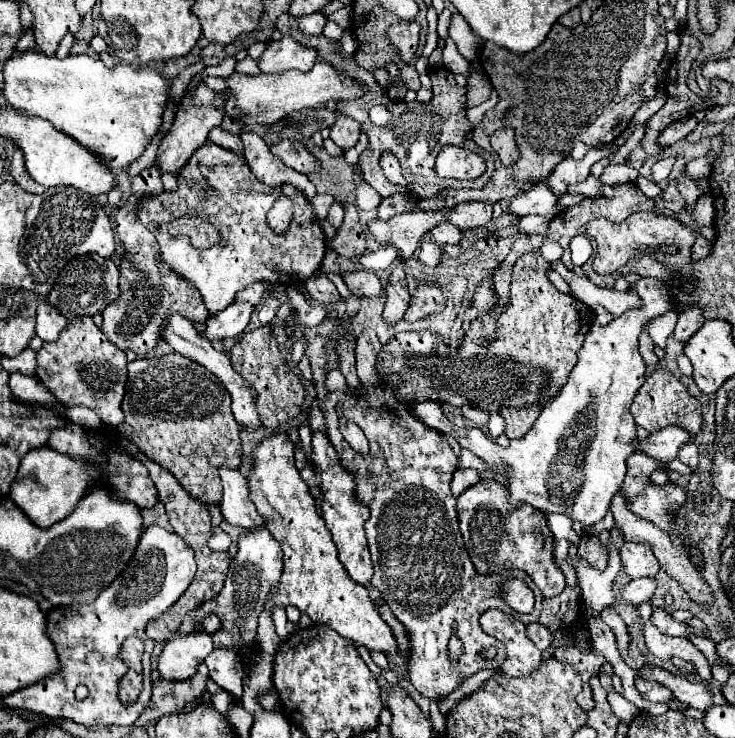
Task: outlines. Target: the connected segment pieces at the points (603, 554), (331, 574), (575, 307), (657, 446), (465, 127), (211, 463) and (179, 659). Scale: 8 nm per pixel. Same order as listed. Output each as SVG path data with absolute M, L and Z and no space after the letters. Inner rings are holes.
M584 535L580 548L578 548L578 556L582 560L586 560L592 568L604 571L608 563L608 551L604 544L601 544L597 536Z
M272 434L254 452L254 470L250 472L250 498L258 512L266 518L268 530L280 542L284 550L284 572L276 594L266 602L262 620L258 622L258 642L266 652L278 650L278 638L274 634L274 624L270 620L270 610L274 606L296 606L306 612L312 622L334 628L340 636L364 644L368 650L378 650L384 654L396 654L396 640L392 630L380 618L376 606L372 604L368 590L354 584L348 572L338 560L332 536L316 512L314 498L308 494L306 482L300 478L294 466L294 446L286 434Z
M538 250L528 252L520 256L512 270L512 286L510 286L510 304L502 312L502 318L498 320L498 332L496 340L490 342L490 352L502 352L506 356L512 356L516 362L532 366L532 368L544 368L550 376L550 386L544 390L542 400L536 406L530 408L502 408L502 418L506 422L504 434L510 440L522 438L528 428L538 418L542 406L554 398L560 388L566 384L566 378L570 370L576 364L576 354L584 344L586 332L590 330L594 322L592 310L582 304L580 300L558 292L552 282L548 280L550 264L540 256Z
M674 424L674 426L666 426L662 430L658 430L656 434L648 436L644 442L638 440L636 448L646 452L648 456L654 456L658 460L670 462L670 460L674 460L678 456L678 450L684 444L692 442L692 440L694 440L694 436L686 428Z
M434 66L434 68L430 68L430 78L432 78L432 84L434 84L434 86L432 86L432 94L434 94L434 96L432 96L430 102L424 102L424 104L418 104L418 102L392 102L386 94L380 92L378 84L376 84L374 78L372 78L366 96L362 96L362 98L358 98L358 100L354 100L354 102L346 102L344 106L340 106L340 112L342 112L344 116L350 116L350 118L358 120L358 122L362 124L362 130L364 130L366 136L368 136L368 146L366 146L366 150L360 154L358 164L360 164L360 170L362 170L364 180L366 180L368 184L372 184L372 188L374 188L380 196L392 196L392 194L398 194L398 192L406 192L404 186L394 186L394 184L384 176L384 172L382 172L382 168L380 168L380 156L382 156L382 152L392 152L392 154L398 158L400 168L402 168L402 176L406 178L410 190L412 190L416 196L420 196L420 198L430 198L430 196L434 196L434 194L446 190L447 184L454 185L453 181L457 180L440 178L440 176L436 174L434 160L436 160L438 152L440 152L444 146L459 146L478 154L481 153L481 149L476 151L477 145L467 137L468 133L473 128L472 124L468 122L468 118L466 118L466 88L462 88L462 86L456 84L454 74L452 74L446 66ZM370 104L382 104L384 108L388 108L388 112L392 114L392 118L390 118L390 122L388 122L386 126L374 126L374 124L368 122L368 120L362 122L362 118L368 116Z
M166 354L160 358L144 358L128 362L128 382L122 400L124 424L118 426L122 438L130 440L144 452L150 460L166 468L174 474L180 486L196 500L204 504L220 504L222 500L222 484L218 470L224 468L240 468L242 462L242 446L240 446L240 428L230 412L230 396L222 382L216 376L210 376L206 368L186 360L184 356Z
M192 632L166 642L160 658L158 672L164 680L188 680L196 674L198 666L212 652L212 640L206 634Z

